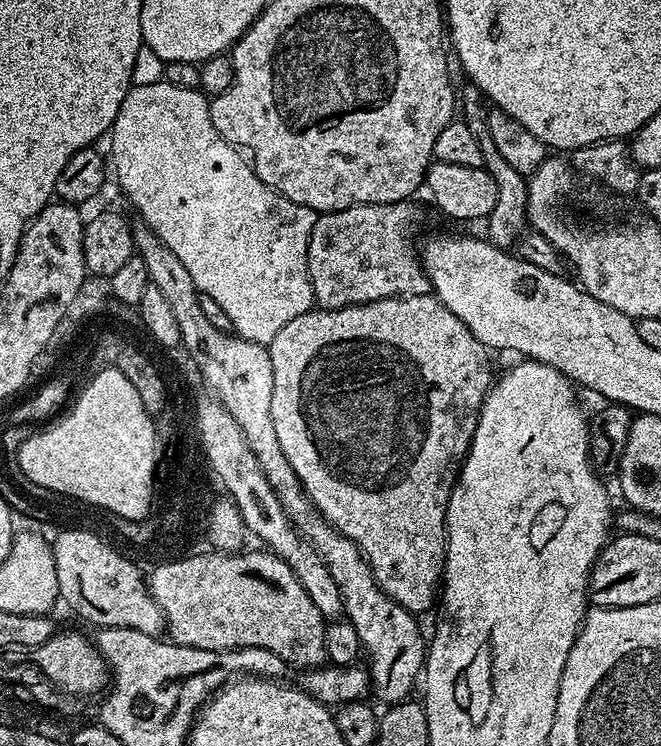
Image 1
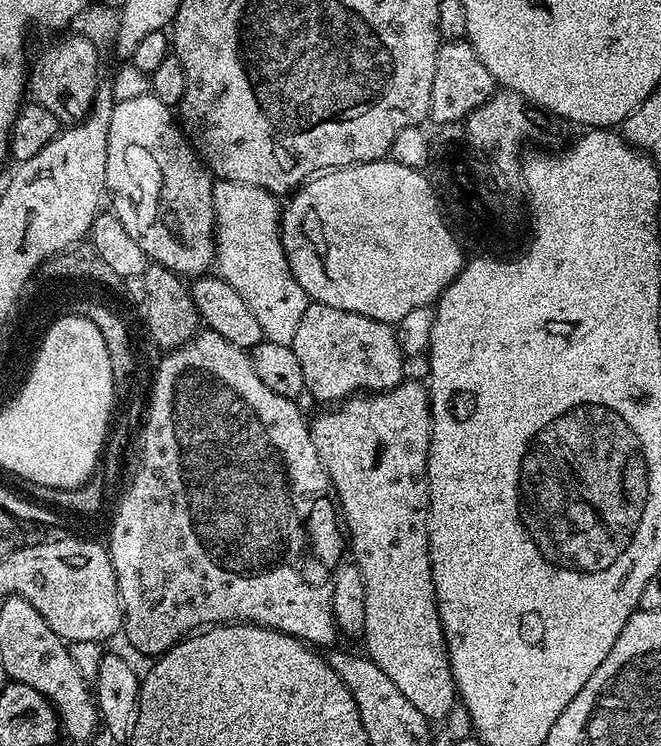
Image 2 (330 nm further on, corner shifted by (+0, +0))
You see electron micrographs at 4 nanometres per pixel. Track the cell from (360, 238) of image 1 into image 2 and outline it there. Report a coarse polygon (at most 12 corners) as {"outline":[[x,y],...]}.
{"outline":[[315,302],[291,347],[324,406],[405,379],[397,329]]}

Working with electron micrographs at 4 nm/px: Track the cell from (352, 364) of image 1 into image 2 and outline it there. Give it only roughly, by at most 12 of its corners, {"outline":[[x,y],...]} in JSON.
{"outline":[[423,383],[310,424],[366,582],[363,651],[429,720],[458,693],[428,553]]}

